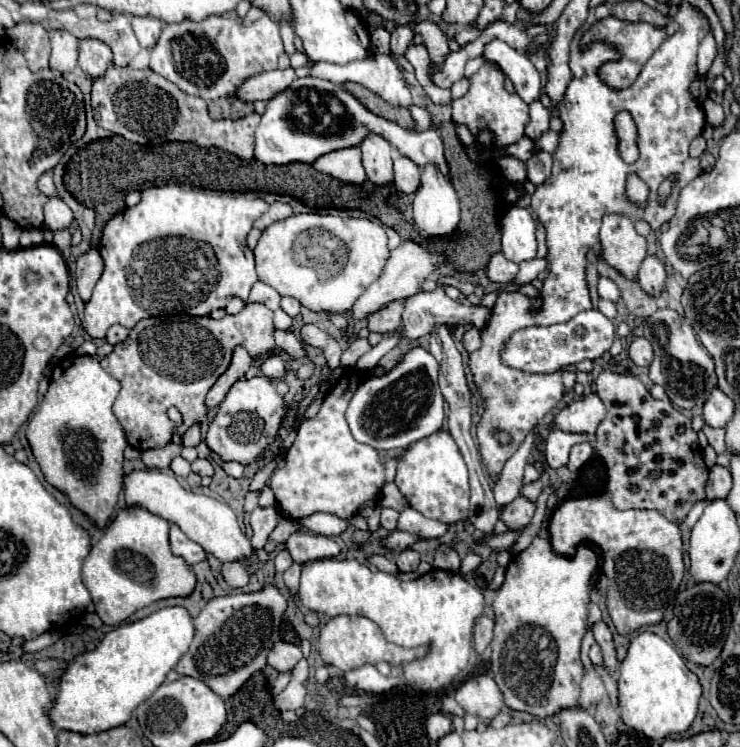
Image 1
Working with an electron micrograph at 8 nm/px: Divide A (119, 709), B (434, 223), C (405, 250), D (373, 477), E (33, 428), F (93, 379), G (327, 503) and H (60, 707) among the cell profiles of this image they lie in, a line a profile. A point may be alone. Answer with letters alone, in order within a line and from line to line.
A H
B
C
D G
E F

